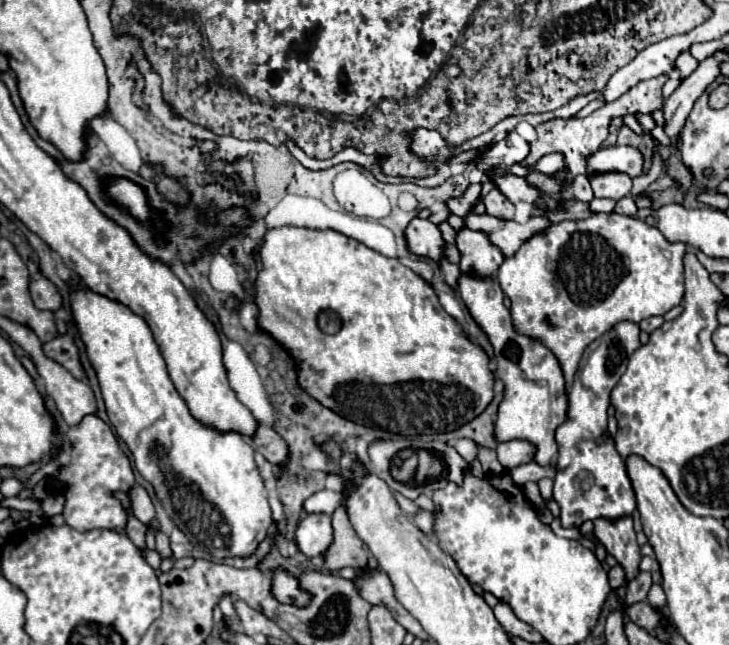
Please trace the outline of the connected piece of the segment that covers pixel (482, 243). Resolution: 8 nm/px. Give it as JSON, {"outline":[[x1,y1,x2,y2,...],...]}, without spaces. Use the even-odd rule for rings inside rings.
{"outline":[[462,227,456,231,456,247,460,251,460,269,464,273,476,273,478,277,494,277,500,263,504,261,502,251,482,235,482,231,472,231]]}

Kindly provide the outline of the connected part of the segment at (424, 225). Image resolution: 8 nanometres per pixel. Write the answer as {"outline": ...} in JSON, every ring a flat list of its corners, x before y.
{"outline":[[414,217,408,223,404,237,406,237,410,253,418,257,428,257,432,261,440,261,440,257,444,257,444,239,438,227,430,223,428,219]]}

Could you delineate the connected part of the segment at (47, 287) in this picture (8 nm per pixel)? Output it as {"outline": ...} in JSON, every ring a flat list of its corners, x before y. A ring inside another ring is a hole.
{"outline":[[38,277,30,283,30,295,38,309,56,311,62,305,62,297,60,297,58,289,46,277]]}

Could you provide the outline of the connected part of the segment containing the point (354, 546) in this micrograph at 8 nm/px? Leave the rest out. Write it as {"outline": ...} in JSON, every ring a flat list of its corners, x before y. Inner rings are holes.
{"outline":[[338,507,332,513,332,527,334,527,334,539,332,539,330,547,326,549,322,567,330,573,338,571,342,567,366,569,370,551,362,543,362,539,356,535,356,531,352,529,344,507]]}

